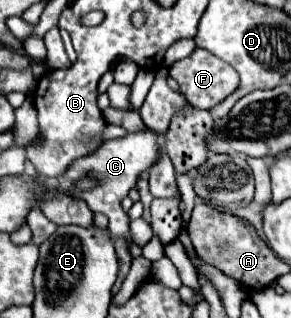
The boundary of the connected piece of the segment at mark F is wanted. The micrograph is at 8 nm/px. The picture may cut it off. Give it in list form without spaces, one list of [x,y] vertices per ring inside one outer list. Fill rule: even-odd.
[[[195,48],[195,52],[179,62],[175,62],[169,68],[169,76],[173,80],[177,80],[179,84],[179,92],[197,108],[203,110],[211,110],[213,106],[217,106],[217,102],[223,102],[237,86],[235,86],[235,70],[231,66],[227,66],[223,60],[219,60],[217,56],[213,56],[209,50],[203,48]]]

